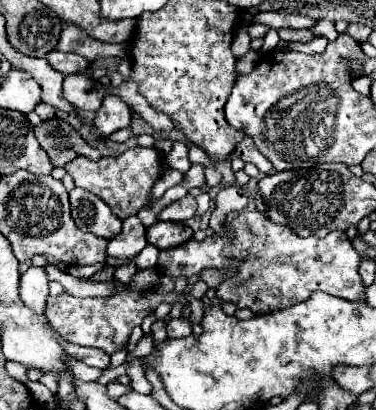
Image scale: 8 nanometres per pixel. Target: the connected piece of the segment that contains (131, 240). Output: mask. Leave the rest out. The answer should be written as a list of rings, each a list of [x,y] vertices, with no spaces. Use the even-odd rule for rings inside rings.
[[[127,217],[123,221],[123,231],[109,241],[107,253],[111,257],[123,257],[133,261],[145,245],[147,245],[147,239],[145,239],[143,223],[139,221],[139,217]]]

